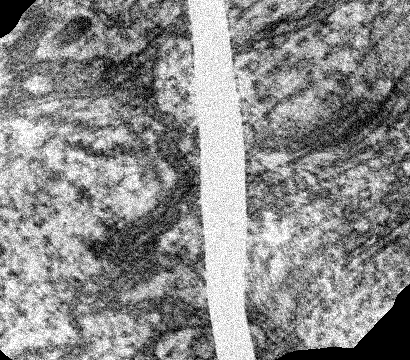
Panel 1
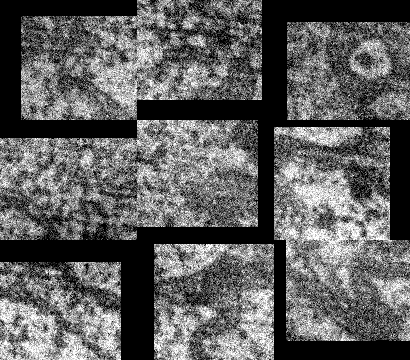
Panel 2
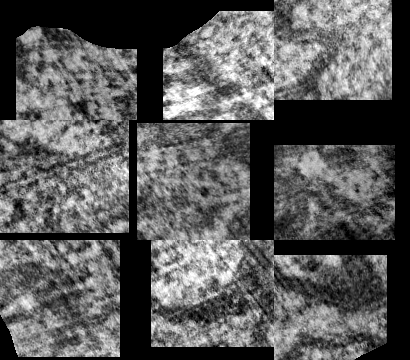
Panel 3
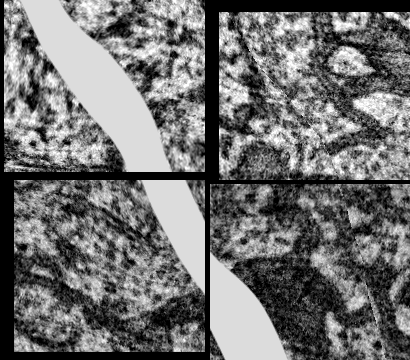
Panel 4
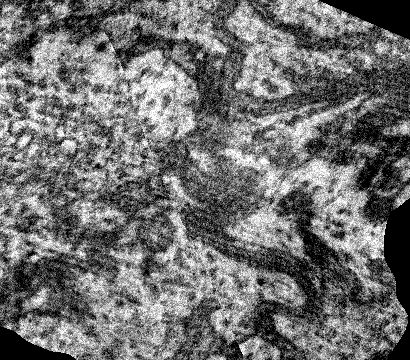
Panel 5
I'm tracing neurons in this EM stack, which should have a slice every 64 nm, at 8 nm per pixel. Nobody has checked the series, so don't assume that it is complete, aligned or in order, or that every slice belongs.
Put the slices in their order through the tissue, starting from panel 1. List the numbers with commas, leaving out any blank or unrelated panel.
1, 5, 2, 3, 4

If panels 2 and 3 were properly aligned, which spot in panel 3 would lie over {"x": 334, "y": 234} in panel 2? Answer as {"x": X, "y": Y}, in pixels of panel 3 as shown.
{"x": 342, "y": 195}

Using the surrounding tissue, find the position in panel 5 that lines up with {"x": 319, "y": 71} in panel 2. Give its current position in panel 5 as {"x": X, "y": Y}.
{"x": 194, "y": 297}

